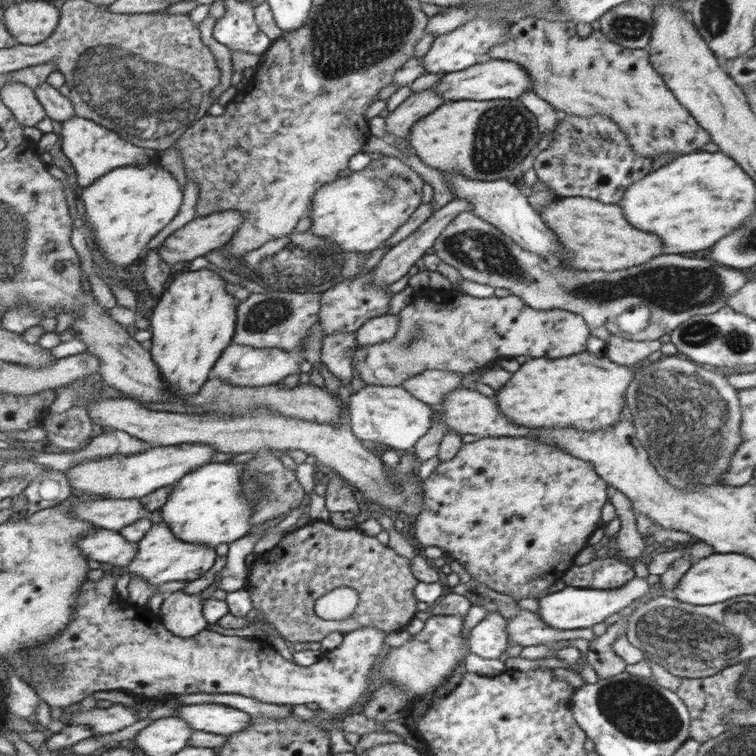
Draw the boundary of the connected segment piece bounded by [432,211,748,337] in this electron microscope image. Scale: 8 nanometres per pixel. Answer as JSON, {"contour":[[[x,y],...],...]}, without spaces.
{"contour":[[[471,211],[460,212],[450,220],[432,242],[432,247],[434,255],[441,262],[453,266],[465,280],[494,289],[505,288],[537,310],[565,309],[577,313],[583,317],[589,330],[603,326],[613,335],[619,331],[617,316],[634,306],[647,306],[650,337],[670,334],[692,316],[711,314],[727,306],[730,296],[739,291],[748,279],[748,272],[743,270],[685,256],[657,256],[657,260],[651,260],[649,264],[611,272],[564,270],[526,252],[511,237],[507,238]]]}

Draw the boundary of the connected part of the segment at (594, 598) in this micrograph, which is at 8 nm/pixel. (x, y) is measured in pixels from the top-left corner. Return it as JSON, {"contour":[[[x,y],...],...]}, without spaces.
{"contour":[[[637,575],[615,591],[565,587],[559,592],[549,593],[540,597],[537,600],[539,608],[537,614],[546,625],[550,625],[554,630],[589,630],[593,624],[604,622],[608,616],[621,611],[625,607],[629,607],[629,604],[633,603],[635,599],[642,599],[646,595],[651,595],[651,593],[652,591],[645,579],[639,578]]]}

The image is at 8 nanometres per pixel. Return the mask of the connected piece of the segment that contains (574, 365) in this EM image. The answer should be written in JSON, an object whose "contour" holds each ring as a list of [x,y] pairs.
{"contour":[[[588,350],[561,360],[533,358],[519,366],[517,372],[497,390],[501,412],[519,426],[531,428],[609,428],[619,420],[623,408],[623,390],[633,378],[631,367],[619,366],[605,356],[589,354]]]}

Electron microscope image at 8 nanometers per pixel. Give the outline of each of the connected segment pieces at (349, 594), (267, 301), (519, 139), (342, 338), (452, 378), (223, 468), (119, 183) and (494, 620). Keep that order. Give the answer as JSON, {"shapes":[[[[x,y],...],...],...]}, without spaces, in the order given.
{"shapes":[[[[343,586],[323,594],[316,603],[316,613],[327,621],[341,621],[356,609],[358,594]]],[[[283,290],[253,293],[245,302],[239,304],[237,330],[234,343],[255,348],[280,348],[286,351],[299,350],[301,340],[311,331],[311,326],[320,322],[321,295],[317,292],[287,292]]],[[[455,100],[444,102],[418,123],[413,123],[406,142],[411,151],[429,168],[467,176],[469,180],[510,179],[510,173],[527,156],[535,152],[540,138],[536,117],[521,106],[519,100]]],[[[336,332],[321,338],[320,359],[327,370],[347,385],[351,379],[352,351],[357,347],[353,332]]],[[[431,369],[408,378],[404,383],[400,384],[400,387],[406,390],[413,398],[433,407],[442,404],[448,392],[462,387],[461,377],[461,373]]],[[[225,462],[207,464],[184,476],[165,506],[158,510],[155,521],[167,524],[177,540],[212,546],[235,543],[251,532],[254,506],[241,496],[243,491],[243,464]]],[[[153,163],[116,168],[81,194],[97,249],[103,258],[122,267],[140,262],[149,242],[177,218],[183,196],[179,180],[169,170]]],[[[490,612],[468,632],[469,648],[481,658],[497,658],[506,648],[507,636],[506,618]]]]}

